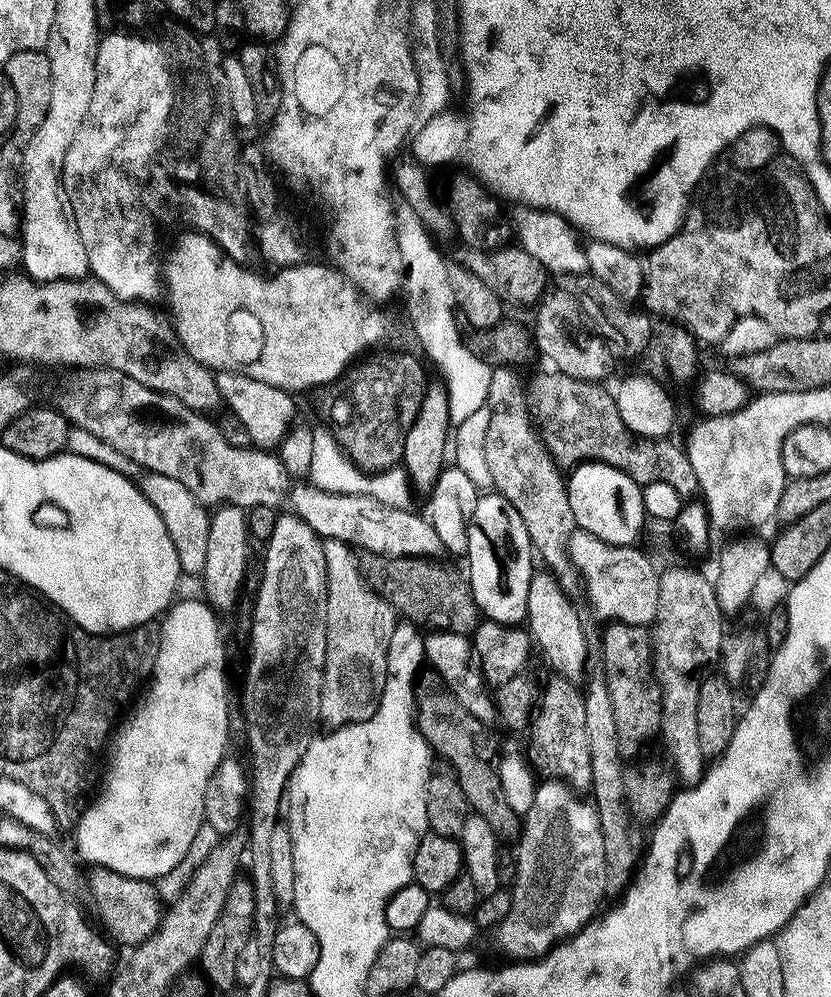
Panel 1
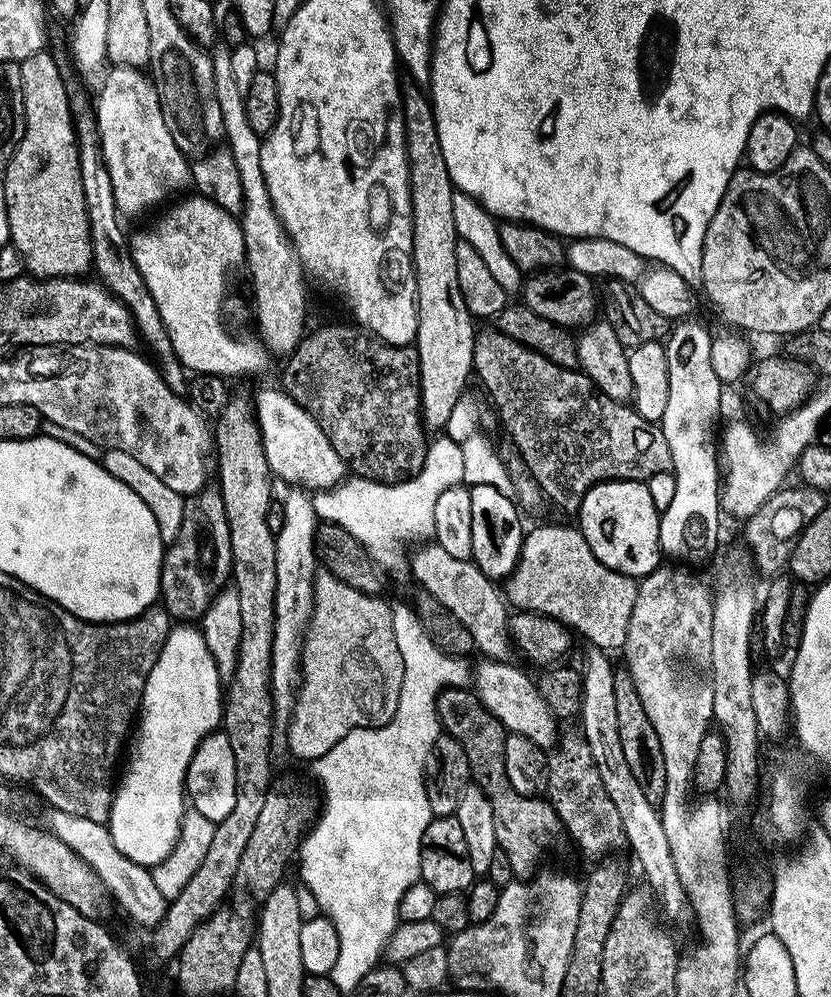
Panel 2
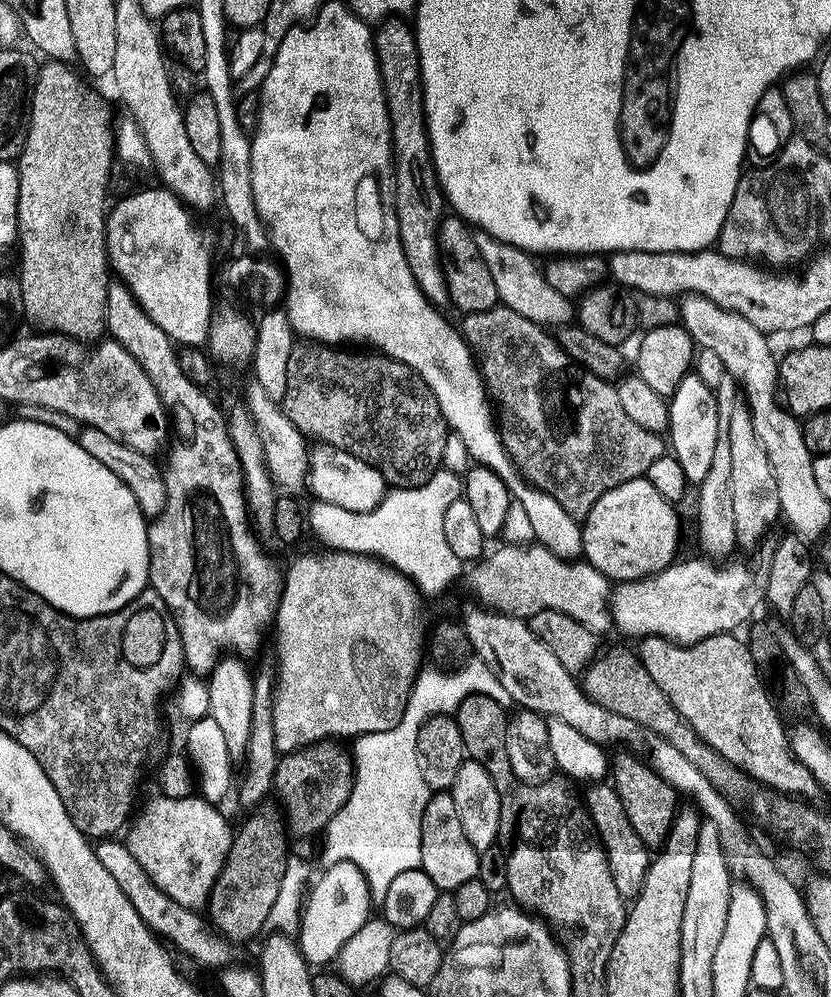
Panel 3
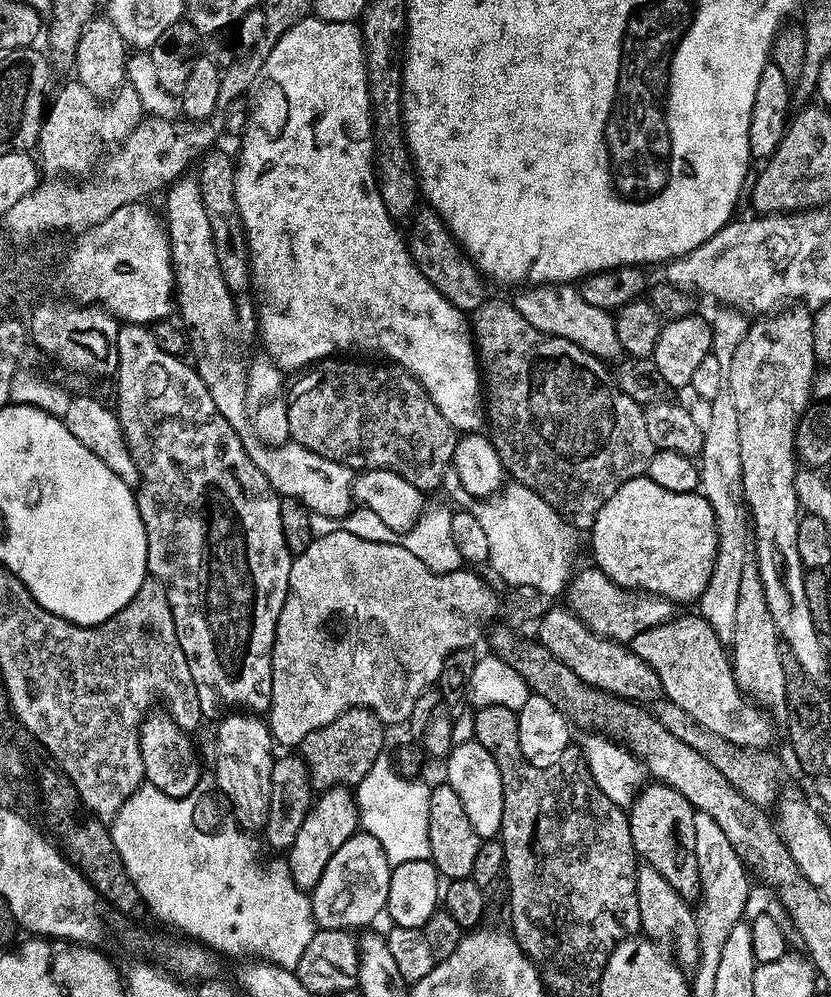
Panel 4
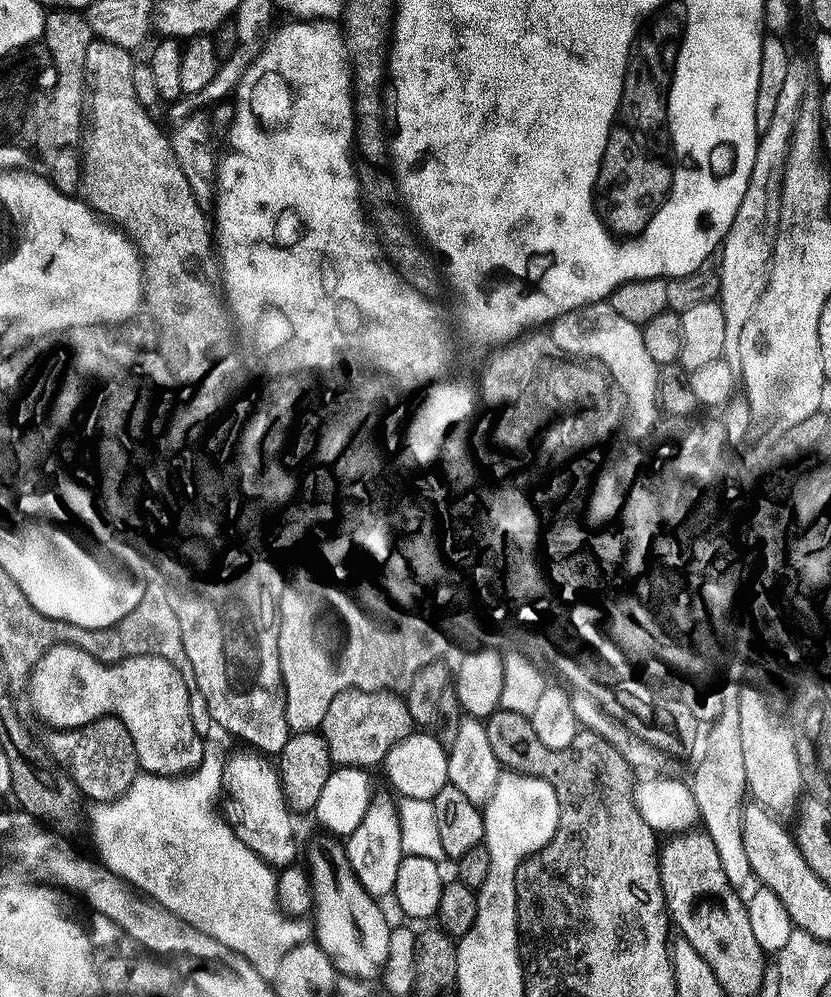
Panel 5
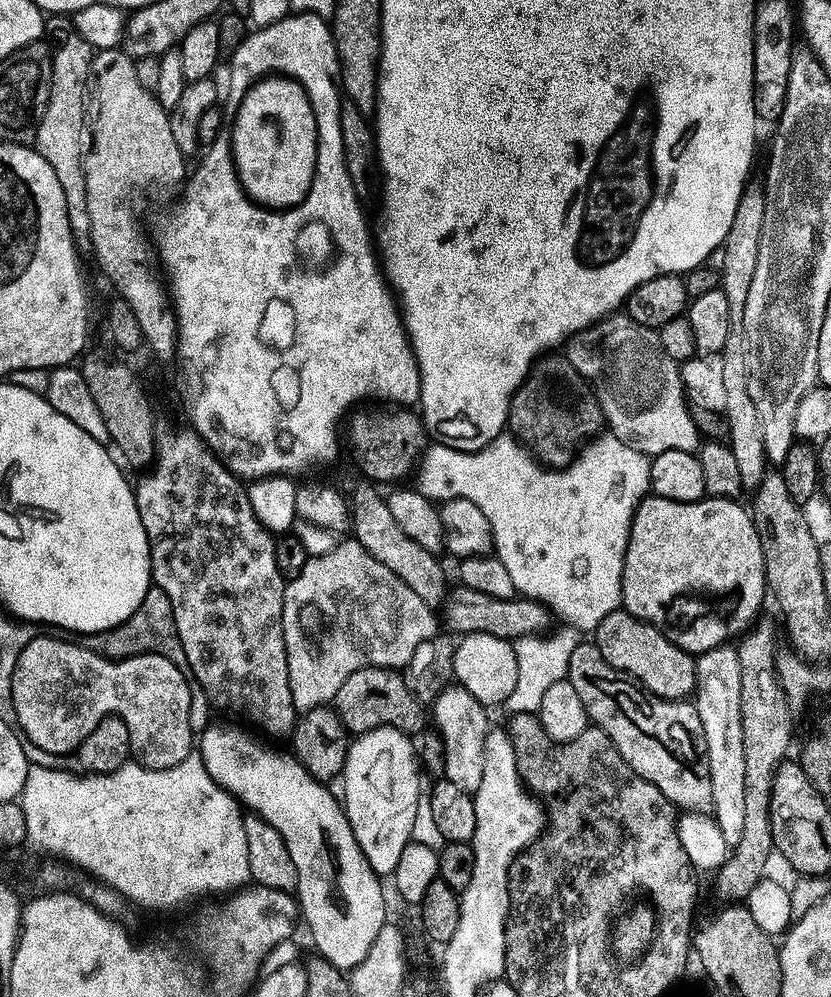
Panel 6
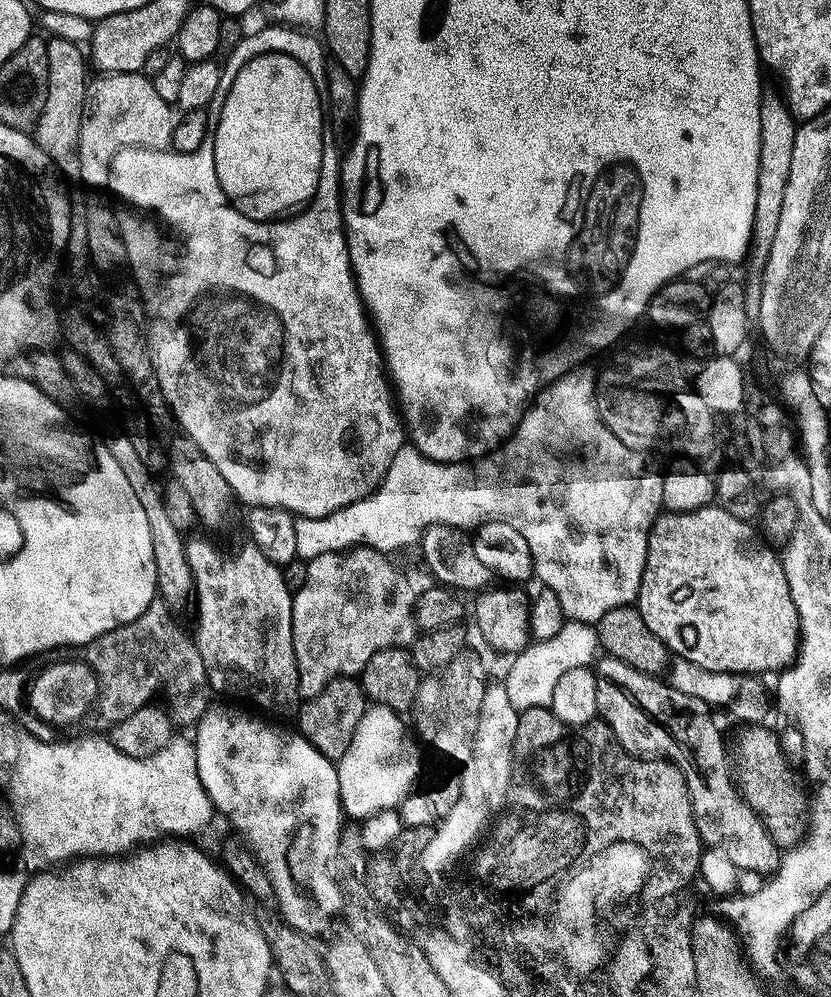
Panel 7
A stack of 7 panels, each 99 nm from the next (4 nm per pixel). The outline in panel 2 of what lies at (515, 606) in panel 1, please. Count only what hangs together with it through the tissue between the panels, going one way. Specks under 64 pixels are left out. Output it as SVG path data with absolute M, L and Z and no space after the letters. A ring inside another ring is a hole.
M475 486L470 490L470 496L473 561L493 581L505 581L515 575L524 548L526 528L520 520L521 511L507 495L494 487Z

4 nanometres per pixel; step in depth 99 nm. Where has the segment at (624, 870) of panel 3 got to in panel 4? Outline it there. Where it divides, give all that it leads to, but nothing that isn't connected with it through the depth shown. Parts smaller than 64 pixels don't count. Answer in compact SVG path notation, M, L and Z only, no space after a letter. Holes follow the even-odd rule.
M641 865L636 873L636 893L639 898L639 914L643 935L653 942L671 939L674 958L684 970L692 970L700 965L701 934L699 917L693 907L674 890L666 878L662 878L653 867Z

